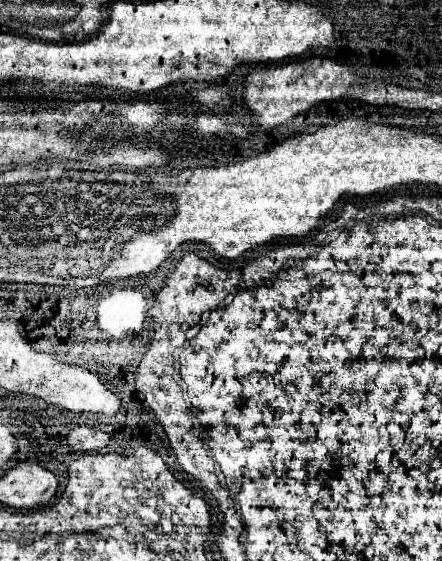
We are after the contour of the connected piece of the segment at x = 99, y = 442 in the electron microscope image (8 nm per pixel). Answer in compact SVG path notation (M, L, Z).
M73 427L67 431L67 443L77 453L89 453L95 449L103 449L109 445L109 441L111 441L111 437L99 429Z

